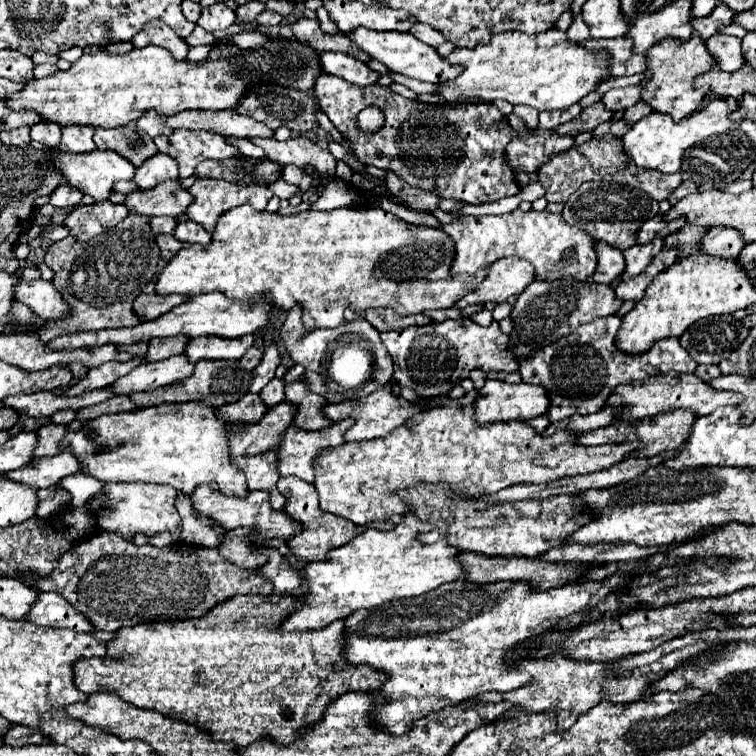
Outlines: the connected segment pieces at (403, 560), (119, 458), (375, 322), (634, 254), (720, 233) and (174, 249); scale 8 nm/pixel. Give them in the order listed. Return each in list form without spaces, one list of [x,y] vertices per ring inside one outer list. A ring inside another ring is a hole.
[[[404,515],[392,531],[366,529],[354,541],[332,549],[328,561],[308,563],[304,569],[304,583],[308,595],[302,595],[304,605],[298,607],[282,623],[282,631],[322,629],[336,619],[344,619],[358,609],[372,609],[392,599],[416,597],[438,589],[444,583],[464,579],[460,553],[452,547],[446,535],[432,545],[418,539],[420,533],[440,529],[444,521],[424,523],[416,515]]]
[[[164,403],[160,407],[144,407],[138,411],[124,411],[124,413],[114,413],[114,415],[102,415],[96,417],[92,421],[86,421],[78,431],[70,431],[66,435],[66,439],[62,441],[62,447],[70,447],[70,451],[82,459],[82,465],[86,465],[86,473],[92,477],[98,477],[100,481],[142,481],[142,483],[166,483],[178,491],[184,493],[194,493],[194,489],[202,483],[210,483],[210,481],[218,481],[218,487],[226,493],[226,495],[236,495],[236,497],[246,497],[250,493],[248,485],[246,485],[246,477],[244,473],[232,465],[230,461],[230,445],[228,445],[228,423],[222,421],[220,417],[216,417],[216,409],[212,405],[206,403]]]
[[[368,309],[364,313],[364,319],[378,331],[386,331],[386,329],[394,329],[394,325],[402,319],[400,315],[396,315],[394,311],[390,311],[390,319],[386,319],[386,309]]]
[[[656,237],[654,241],[646,243],[646,245],[634,245],[630,249],[624,251],[626,257],[626,273],[624,273],[624,281],[636,277],[654,257],[654,253],[658,253],[664,247],[664,237]]]
[[[716,225],[714,229],[710,229],[704,235],[700,251],[710,253],[710,255],[718,255],[718,257],[738,257],[744,245],[746,245],[746,241],[742,239],[742,235],[734,227]]]
[[[158,235],[158,247],[164,261],[170,261],[182,247],[186,247],[184,241],[178,241],[174,235]]]

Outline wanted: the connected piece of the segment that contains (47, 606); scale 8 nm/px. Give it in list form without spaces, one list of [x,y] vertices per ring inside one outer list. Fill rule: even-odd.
[[[40,593],[28,621],[32,621],[34,625],[64,627],[84,633],[92,633],[96,629],[88,617],[78,613],[74,605],[70,605],[64,597],[58,597],[56,593]]]

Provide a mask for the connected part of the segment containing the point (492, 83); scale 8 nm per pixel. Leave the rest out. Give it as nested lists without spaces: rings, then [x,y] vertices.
[[[548,29],[538,35],[526,35],[520,31],[492,35],[490,43],[478,43],[474,49],[458,47],[446,59],[450,63],[464,65],[464,71],[460,77],[440,85],[440,95],[452,105],[458,101],[468,101],[468,99],[490,101],[490,103],[496,99],[504,99],[512,105],[518,105],[518,103],[530,105],[538,111],[566,109],[566,107],[578,103],[590,91],[594,91],[594,87],[598,83],[610,79],[610,53],[608,51],[590,51],[590,49],[582,47],[580,43],[570,43],[568,35],[560,29]]]

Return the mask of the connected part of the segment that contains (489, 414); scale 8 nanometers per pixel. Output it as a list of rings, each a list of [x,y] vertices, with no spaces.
[[[490,379],[480,389],[474,407],[476,407],[476,419],[482,425],[496,423],[496,421],[516,421],[516,419],[528,421],[532,417],[546,415],[550,409],[550,399],[548,399],[548,391],[542,385],[530,385],[524,381],[522,383],[506,383],[506,381]]]

